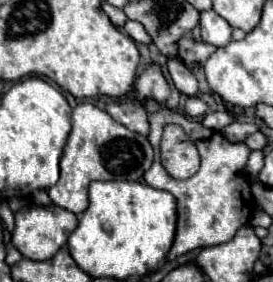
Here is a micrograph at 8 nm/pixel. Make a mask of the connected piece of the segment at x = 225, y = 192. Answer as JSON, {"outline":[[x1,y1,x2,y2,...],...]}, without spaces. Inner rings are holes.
{"outline":[[148,97,146,99,146,113,150,121,150,133,148,141,154,147,154,163,152,167,144,173,144,179,150,187,154,189,164,189,172,193,178,201,178,227,176,227,176,239,174,245,168,253,168,259,174,259,178,255,184,255,196,247,210,247,210,245,220,245,230,241,236,231,242,225,248,225,252,211,256,211,256,201,250,193,250,183,246,179,246,163,250,157,250,147,246,143,230,143,224,139,220,131,208,129,198,121,192,121,188,115,178,113,174,109,168,109,164,103],[166,123,178,123,186,135,192,139,192,143,198,147,200,153,200,169,194,177,186,181,178,181,170,177,164,167,160,165,160,137,162,129],[236,199,238,199,238,209,236,209]]}

